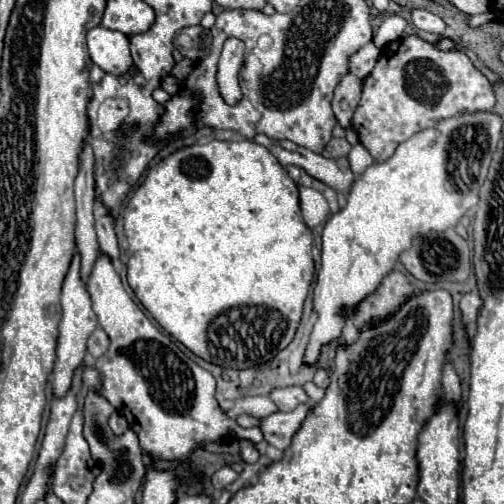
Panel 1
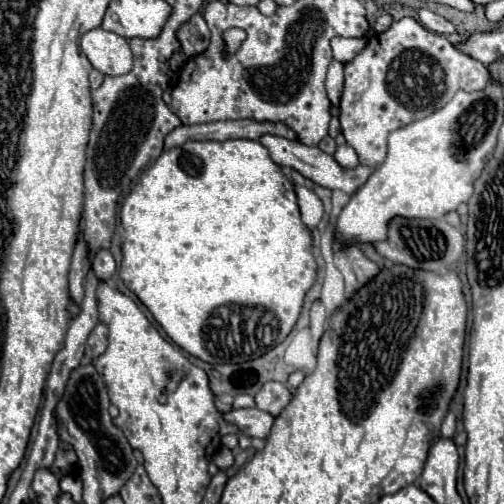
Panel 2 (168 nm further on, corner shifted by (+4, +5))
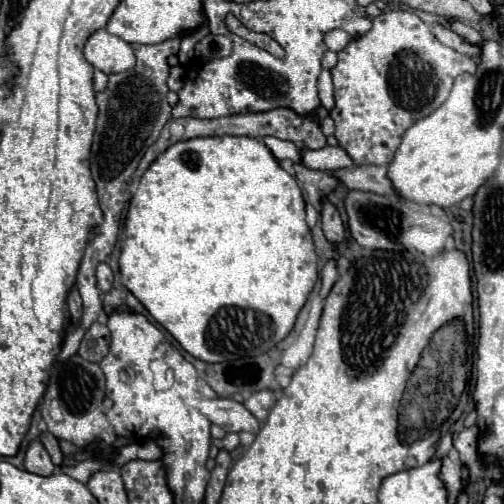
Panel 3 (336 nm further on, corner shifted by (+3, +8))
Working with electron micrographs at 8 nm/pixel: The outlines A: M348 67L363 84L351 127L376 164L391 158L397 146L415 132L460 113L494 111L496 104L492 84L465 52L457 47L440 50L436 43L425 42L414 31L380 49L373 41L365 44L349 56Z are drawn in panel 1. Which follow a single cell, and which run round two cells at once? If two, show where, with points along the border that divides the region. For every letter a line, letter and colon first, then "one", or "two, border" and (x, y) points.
A: two, border (380, 49), (378, 58), (362, 81)

